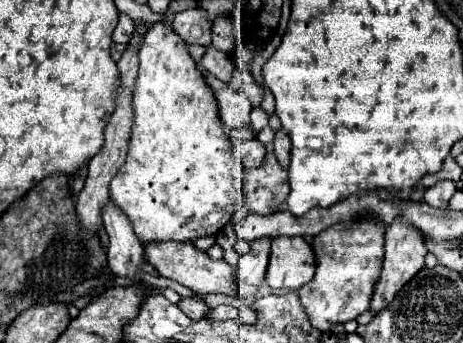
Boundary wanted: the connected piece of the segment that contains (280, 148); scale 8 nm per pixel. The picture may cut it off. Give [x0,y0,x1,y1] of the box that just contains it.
[273,129,291,169]

